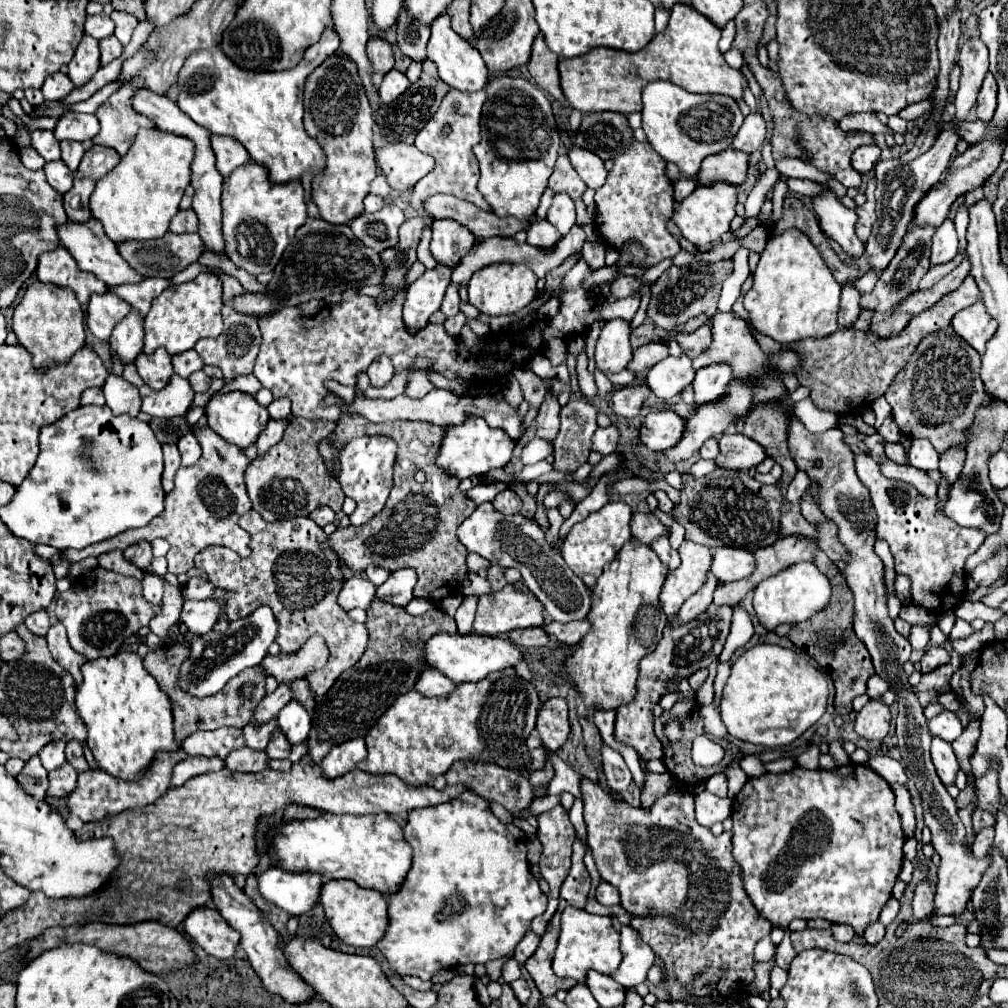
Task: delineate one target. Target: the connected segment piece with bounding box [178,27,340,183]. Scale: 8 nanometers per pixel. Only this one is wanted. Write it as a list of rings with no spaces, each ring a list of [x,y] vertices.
[[[326,27],[320,41],[306,51],[300,65],[276,73],[242,71],[218,47],[194,51],[180,69],[178,107],[212,135],[228,135],[240,141],[252,161],[268,169],[272,183],[302,179],[306,173],[320,175],[326,165],[326,155],[304,129],[302,91],[310,71],[314,71],[328,55],[336,53],[338,47],[340,39],[336,31]]]

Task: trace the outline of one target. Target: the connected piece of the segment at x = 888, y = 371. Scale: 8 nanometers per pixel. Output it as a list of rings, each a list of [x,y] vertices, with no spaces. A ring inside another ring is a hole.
[[[968,275],[956,291],[944,295],[934,307],[930,307],[928,311],[910,319],[910,323],[902,329],[902,335],[896,335],[896,337],[890,337],[890,339],[878,339],[876,335],[866,335],[864,331],[858,331],[858,329],[840,329],[840,331],[828,335],[826,339],[802,339],[802,341],[796,341],[796,343],[788,343],[788,345],[782,345],[782,343],[762,335],[754,329],[754,325],[750,323],[748,311],[742,305],[742,297],[736,299],[732,311],[748,323],[756,343],[762,347],[764,353],[776,353],[780,349],[792,349],[802,357],[802,369],[798,373],[798,381],[800,381],[800,385],[804,385],[812,391],[810,397],[816,403],[818,409],[832,411],[836,415],[846,415],[848,417],[848,415],[856,415],[856,413],[866,411],[864,407],[872,405],[874,399],[878,399],[880,395],[886,393],[894,375],[898,375],[898,371],[902,371],[902,367],[906,367],[906,359],[910,359],[910,355],[914,355],[916,345],[926,335],[930,335],[934,331],[940,331],[942,327],[948,327],[952,317],[960,309],[970,307],[980,299],[982,299],[982,293],[978,291],[978,285],[976,285],[974,277]]]

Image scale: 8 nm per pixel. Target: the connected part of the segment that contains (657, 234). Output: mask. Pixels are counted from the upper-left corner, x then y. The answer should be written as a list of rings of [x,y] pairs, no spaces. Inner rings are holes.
[[[636,139],[632,145],[614,159],[614,167],[608,173],[604,187],[596,191],[596,227],[600,235],[614,247],[622,247],[628,239],[636,239],[646,247],[646,259],[638,265],[656,265],[666,257],[674,257],[680,251],[678,241],[668,233],[666,221],[674,213],[672,181],[666,177],[666,161],[650,147]]]

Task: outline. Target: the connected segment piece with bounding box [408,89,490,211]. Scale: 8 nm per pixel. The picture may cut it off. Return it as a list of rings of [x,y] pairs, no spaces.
[[[450,89],[448,95],[442,99],[440,109],[434,113],[434,117],[428,121],[428,125],[418,133],[414,145],[422,153],[432,155],[436,159],[436,167],[424,179],[420,179],[420,183],[414,185],[410,199],[408,199],[414,209],[422,209],[422,201],[432,193],[450,193],[450,195],[456,195],[460,199],[466,199],[466,201],[490,211],[490,207],[486,205],[486,201],[482,199],[482,195],[476,189],[478,161],[472,153],[472,147],[480,139],[480,135],[478,135],[480,133],[480,113],[482,113],[484,101],[486,101],[484,89],[474,91],[474,93]]]

